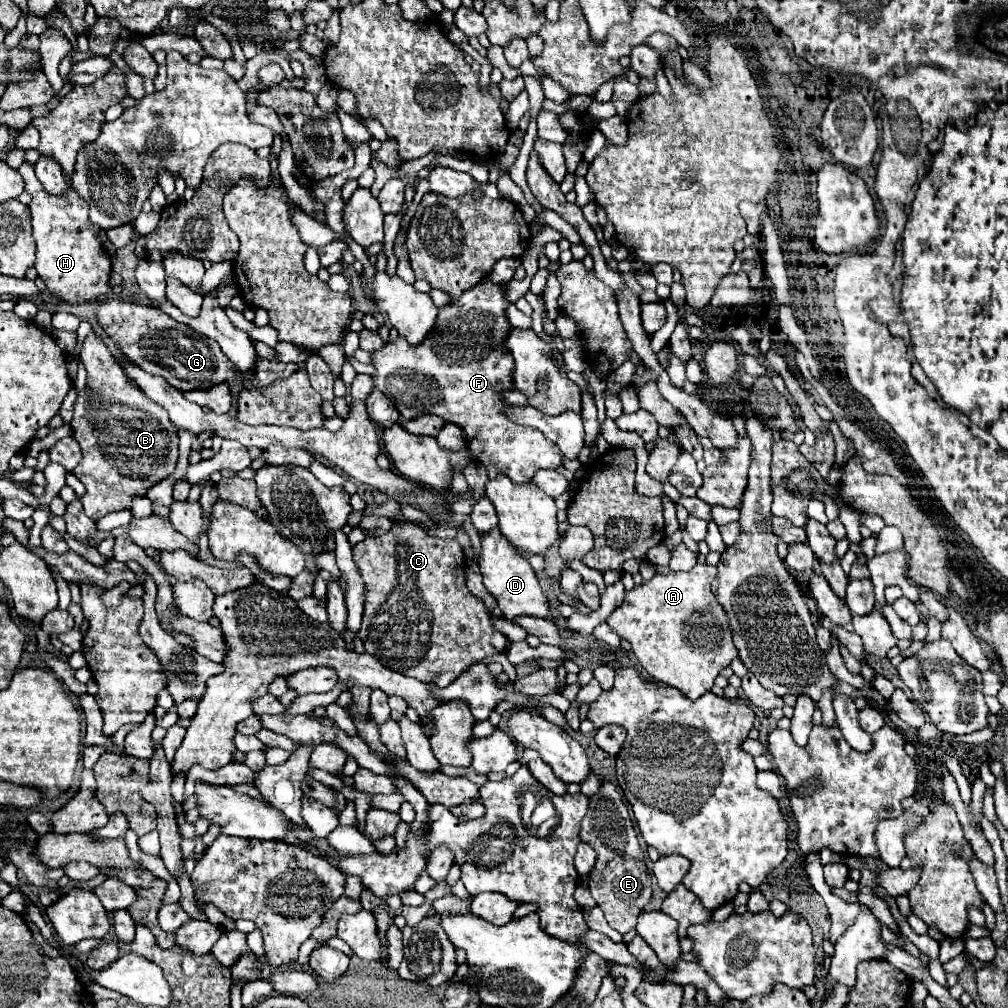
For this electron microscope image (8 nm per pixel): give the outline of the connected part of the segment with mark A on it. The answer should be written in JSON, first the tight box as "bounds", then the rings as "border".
{"bounds":[609,565,737,699],"border":[[[695,565],[691,571],[685,573],[671,571],[667,575],[655,575],[651,581],[645,581],[631,591],[625,591],[623,603],[609,615],[609,627],[621,639],[627,639],[631,643],[633,653],[641,661],[643,669],[655,681],[679,689],[689,699],[699,699],[703,693],[707,693],[713,687],[719,671],[737,657],[737,649],[731,639],[729,617],[711,591],[711,581],[715,577],[717,567],[713,565]]]}

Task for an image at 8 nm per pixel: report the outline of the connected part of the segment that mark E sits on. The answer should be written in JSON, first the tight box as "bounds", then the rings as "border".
{"bounds":[581,783,651,935],"border":[[[603,783],[599,793],[591,797],[589,811],[581,821],[581,841],[597,851],[597,863],[589,873],[589,891],[603,909],[607,923],[625,935],[635,929],[637,917],[651,899],[651,875],[645,867],[645,855],[637,841],[623,793],[613,783]]]}

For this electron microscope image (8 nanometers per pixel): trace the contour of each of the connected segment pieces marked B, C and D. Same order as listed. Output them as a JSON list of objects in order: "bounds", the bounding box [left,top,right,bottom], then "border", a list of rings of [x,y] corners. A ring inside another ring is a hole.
[{"bounds":[71,333,179,519],"border":[[[95,333],[87,335],[79,357],[87,369],[87,391],[91,393],[79,393],[75,401],[75,417],[71,421],[71,429],[73,429],[73,439],[79,443],[83,451],[83,459],[73,469],[73,475],[85,485],[85,495],[81,497],[85,515],[91,519],[97,519],[113,511],[131,509],[133,497],[143,497],[149,491],[149,487],[167,479],[175,471],[179,445],[173,441],[173,435],[177,435],[177,429],[169,421],[169,415],[165,413],[165,409],[155,401],[149,401],[149,397],[141,393],[141,389],[137,389],[133,383],[127,381],[123,369],[113,361],[111,351],[105,347],[99,335]],[[109,455],[117,455],[117,459],[109,461]]]},{"bounds":[353,525,505,687],"border":[[[393,525],[381,539],[365,539],[353,545],[357,569],[365,581],[365,605],[359,639],[369,655],[387,669],[415,677],[423,683],[447,687],[471,663],[505,651],[503,633],[495,631],[485,605],[465,585],[465,555],[455,541],[427,535],[417,525]]]},{"bounds":[479,527,553,621],"border":[[[497,527],[481,535],[479,567],[485,589],[497,599],[497,605],[507,619],[515,619],[517,615],[535,615],[553,621],[553,609],[549,607],[545,593],[539,589],[539,579],[533,567],[509,545],[509,541],[505,541]]]}]

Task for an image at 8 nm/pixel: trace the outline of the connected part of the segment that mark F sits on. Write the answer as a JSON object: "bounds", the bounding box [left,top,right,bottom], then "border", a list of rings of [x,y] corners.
{"bounds":[371,279,561,483],"border":[[[489,279],[481,281],[481,285],[475,285],[457,301],[439,309],[433,333],[429,333],[421,345],[409,345],[405,339],[397,339],[395,343],[387,343],[383,349],[371,353],[371,365],[375,367],[373,385],[381,389],[385,397],[391,397],[403,421],[421,415],[439,415],[461,427],[473,459],[485,465],[489,477],[491,471],[497,471],[505,473],[513,483],[527,483],[539,469],[559,469],[561,451],[553,441],[547,441],[541,431],[511,423],[505,414],[506,400],[501,393],[513,389],[513,357],[509,357],[509,349],[505,349],[505,337],[511,331],[511,323],[505,315],[507,307],[507,287],[495,285]]]}

